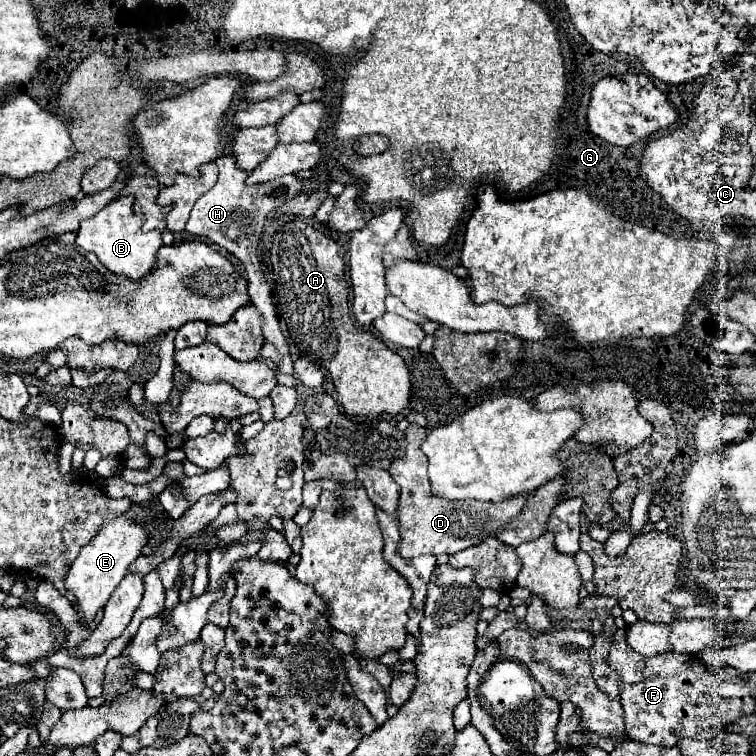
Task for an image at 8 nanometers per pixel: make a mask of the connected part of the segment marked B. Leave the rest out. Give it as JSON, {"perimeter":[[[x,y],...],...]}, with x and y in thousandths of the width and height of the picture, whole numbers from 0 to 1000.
{"perimeter":[[[157,261],[139,271],[128,284],[112,290],[102,308],[102,324],[112,332],[128,337],[128,343],[152,364],[163,364],[168,369],[187,369],[205,351],[208,329],[216,324],[213,306],[189,306],[189,290],[176,282],[176,261]]]}

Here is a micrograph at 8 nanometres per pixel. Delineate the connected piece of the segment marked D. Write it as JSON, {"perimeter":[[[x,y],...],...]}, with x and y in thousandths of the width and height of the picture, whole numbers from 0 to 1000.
{"perimeter":[[[544,560],[536,567],[536,583],[538,583],[536,602],[530,607],[522,607],[515,618],[517,631],[530,644],[530,655],[525,665],[525,679],[528,679],[525,689],[528,689],[528,705],[530,705],[528,734],[536,739],[554,737],[562,731],[599,734],[610,726],[618,726],[639,716],[642,710],[655,708],[665,697],[665,689],[684,684],[687,673],[692,671],[692,663],[702,657],[700,652],[700,655],[687,655],[671,663],[660,663],[660,665],[636,665],[626,660],[594,663],[583,657],[570,657],[570,649],[567,649],[570,644],[565,639],[565,604],[554,594],[562,578],[565,578],[565,567],[557,567],[554,562]]]}

